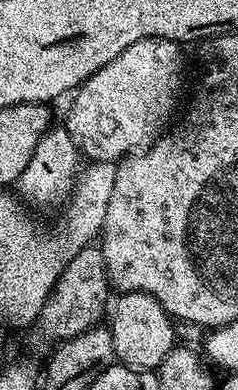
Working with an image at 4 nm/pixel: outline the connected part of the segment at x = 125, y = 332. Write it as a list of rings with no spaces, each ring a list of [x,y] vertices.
[[[143,292],[122,293],[118,298],[121,299],[112,303],[111,313],[107,318],[111,340],[115,344],[114,359],[132,370],[156,371],[161,361],[175,349],[176,342],[173,341],[176,340],[177,334],[173,331],[174,319],[169,317],[156,300]]]

